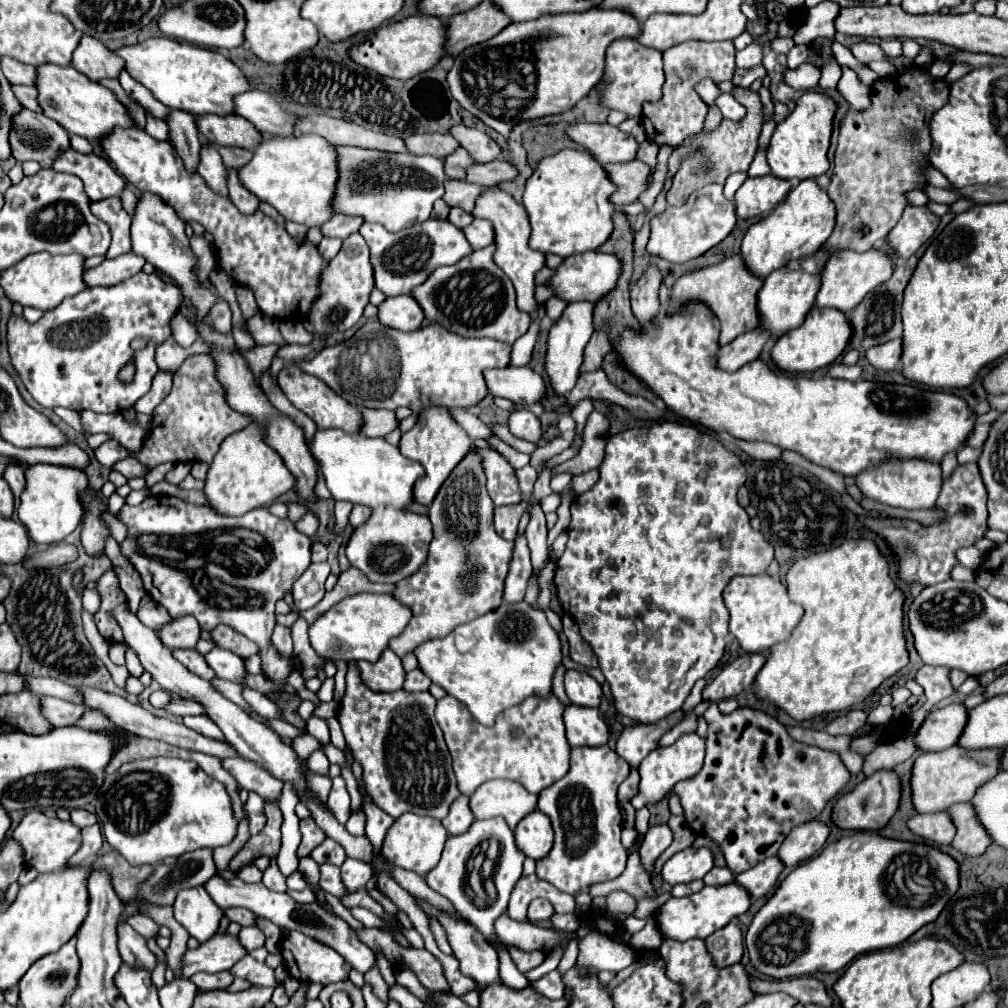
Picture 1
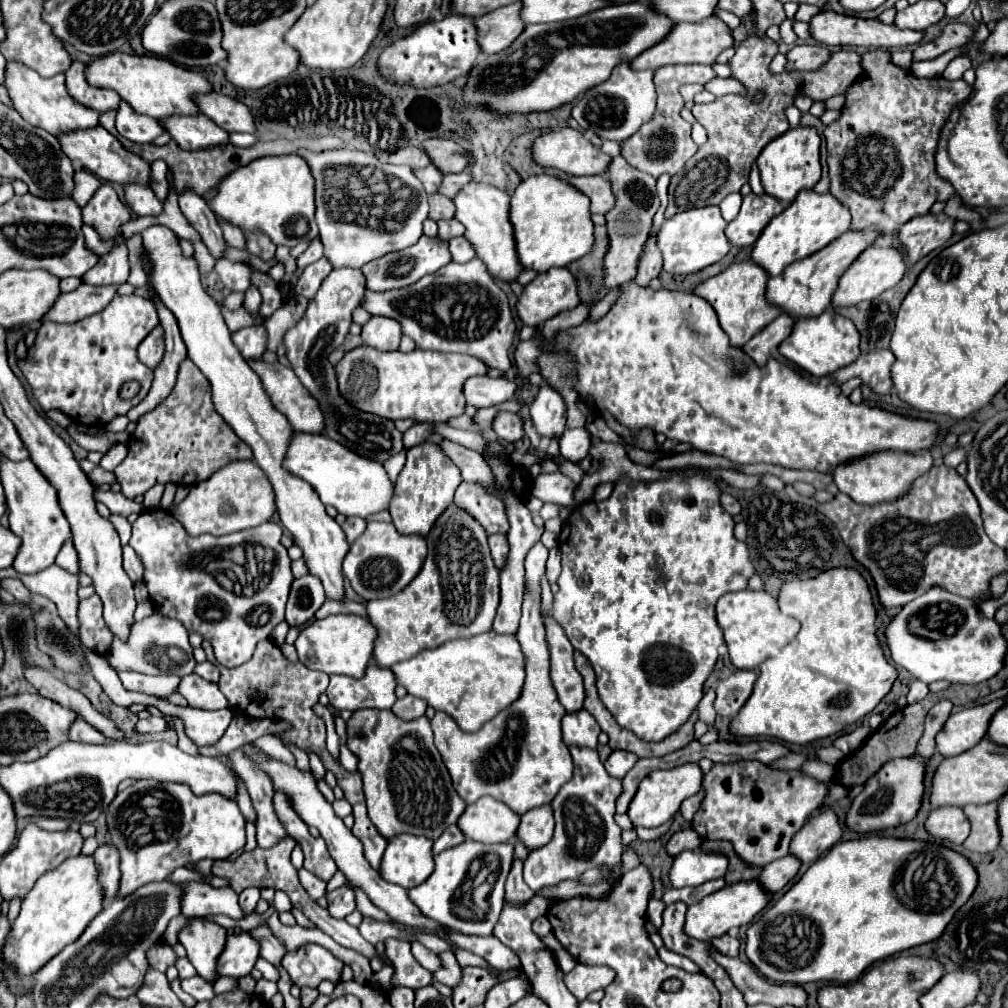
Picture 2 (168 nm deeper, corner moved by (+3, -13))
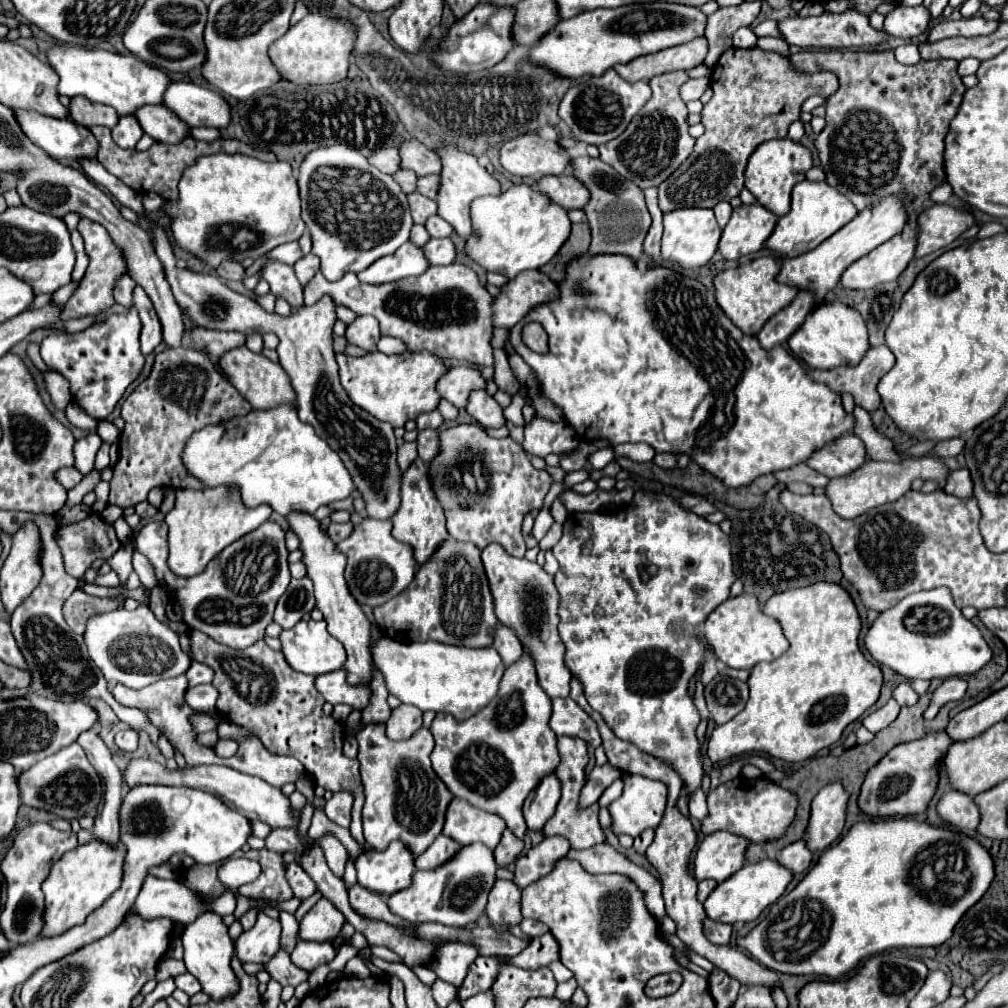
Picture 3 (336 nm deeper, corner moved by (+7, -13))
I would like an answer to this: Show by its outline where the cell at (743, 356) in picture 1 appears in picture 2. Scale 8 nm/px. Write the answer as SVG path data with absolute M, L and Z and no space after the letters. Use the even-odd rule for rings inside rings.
M782 313L780 317L776 317L776 321L772 321L770 325L766 325L756 337L752 337L746 345L744 351L758 363L766 363L762 361L762 355L768 355L774 347L778 347L790 333L792 333L792 325L794 319L790 313Z

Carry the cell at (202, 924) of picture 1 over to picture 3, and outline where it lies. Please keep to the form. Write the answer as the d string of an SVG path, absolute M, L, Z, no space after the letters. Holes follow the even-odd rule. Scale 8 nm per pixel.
M214 913L200 915L194 923L190 923L184 929L182 945L184 945L184 965L200 981L204 993L208 993L212 999L224 999L226 995L230 995L238 989L236 975L230 967L234 943L230 939L228 927L222 923L220 915L214 915Z

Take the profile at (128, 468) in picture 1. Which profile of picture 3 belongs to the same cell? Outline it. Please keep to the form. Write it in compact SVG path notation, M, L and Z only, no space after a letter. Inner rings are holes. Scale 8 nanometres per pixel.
M60 469L58 473L56 473L56 479L66 487L66 489L72 489L74 485L78 485L80 481L82 481L82 473L78 471L78 469Z

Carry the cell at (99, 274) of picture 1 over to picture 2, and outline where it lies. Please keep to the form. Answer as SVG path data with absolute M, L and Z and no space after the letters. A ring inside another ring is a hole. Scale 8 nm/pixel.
M82 283L78 289L60 295L56 299L56 305L52 305L52 309L48 309L48 313L44 315L44 321L56 321L56 323L80 321L88 315L102 311L112 301L114 295L116 295L114 285L96 287Z

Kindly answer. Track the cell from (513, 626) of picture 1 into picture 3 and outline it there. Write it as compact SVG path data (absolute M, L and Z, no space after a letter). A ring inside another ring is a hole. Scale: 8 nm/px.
M382 637L372 649L376 667L386 679L386 687L402 703L416 705L422 711L444 711L456 721L470 719L488 705L500 689L506 665L494 647L456 647L446 643L398 643Z

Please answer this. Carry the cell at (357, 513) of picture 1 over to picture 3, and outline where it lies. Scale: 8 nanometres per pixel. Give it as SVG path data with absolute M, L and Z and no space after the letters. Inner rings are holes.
M330 523L330 527L328 527L328 535L332 537L334 543L340 543L340 541L344 541L344 539L352 533L352 529L354 529L354 523L344 523L344 525Z

